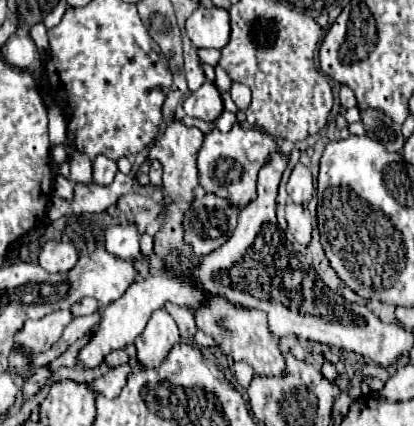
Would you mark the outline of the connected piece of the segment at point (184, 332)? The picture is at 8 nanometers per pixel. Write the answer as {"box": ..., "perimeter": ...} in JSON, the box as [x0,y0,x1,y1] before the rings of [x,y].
{"box":[165,304,197,338],"perimeter":[[[167,304],[165,310],[173,316],[173,320],[177,322],[181,336],[183,338],[193,338],[197,332],[197,324],[195,324],[195,314],[189,308],[183,306],[175,306],[175,304]]]}

